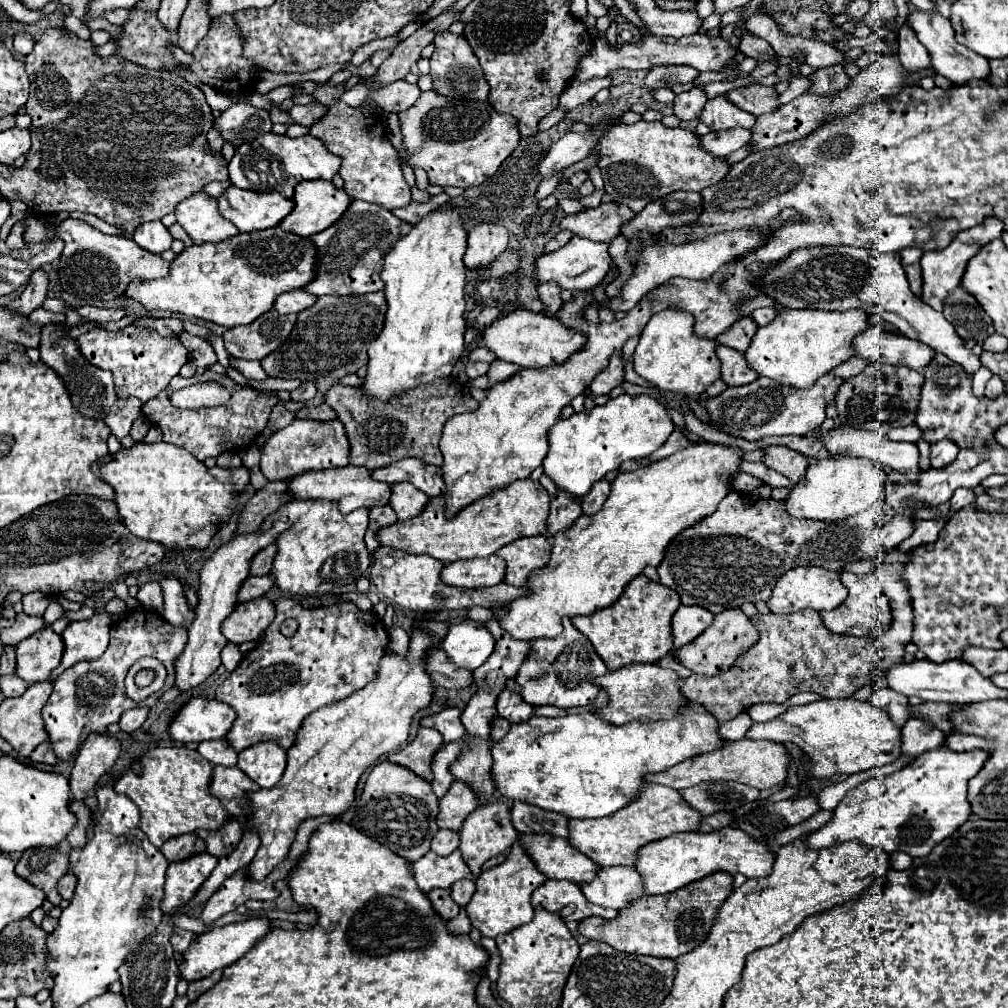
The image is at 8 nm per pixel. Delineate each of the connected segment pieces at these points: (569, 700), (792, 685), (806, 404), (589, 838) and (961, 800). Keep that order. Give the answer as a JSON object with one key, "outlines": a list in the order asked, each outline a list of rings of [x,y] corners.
{"outlines":[[[[563,618],[563,632],[557,638],[537,638],[531,642],[531,652],[523,660],[517,682],[521,686],[521,696],[531,706],[551,704],[557,708],[571,706],[589,706],[599,688],[593,686],[593,680],[607,672],[603,660],[597,656],[593,644],[571,624],[569,618]]],[[[799,610],[791,614],[755,614],[751,622],[759,630],[759,642],[741,654],[729,670],[723,674],[711,676],[711,678],[687,678],[681,682],[681,692],[687,696],[687,700],[697,702],[705,706],[715,718],[723,724],[727,720],[733,720],[737,714],[745,712],[749,706],[759,702],[775,702],[785,704],[793,694],[797,692],[815,692],[823,698],[849,698],[859,688],[867,684],[867,678],[871,678],[871,670],[877,666],[877,648],[879,644],[871,636],[863,638],[843,638],[839,634],[831,634],[823,622],[819,620],[819,612],[815,610]]],[[[825,374],[811,388],[799,390],[793,386],[779,386],[771,378],[757,378],[755,382],[739,388],[727,388],[717,398],[705,398],[705,406],[711,414],[711,424],[717,424],[731,436],[745,440],[759,440],[763,436],[805,436],[825,420],[827,404],[835,402],[835,394],[843,384],[841,378]]],[[[647,784],[641,796],[631,802],[631,806],[625,806],[611,816],[595,820],[571,820],[569,840],[577,850],[581,850],[599,866],[635,866],[637,852],[645,844],[667,838],[677,832],[695,832],[701,820],[703,816],[691,806],[687,806],[687,802],[677,790],[671,790],[661,784]]],[[[939,746],[935,750],[923,752],[923,756],[917,756],[909,766],[905,766],[899,772],[893,772],[883,778],[869,778],[845,794],[841,804],[835,808],[833,818],[807,838],[807,846],[823,848],[847,840],[859,840],[875,848],[883,846],[897,850],[899,846],[899,850],[903,852],[915,850],[915,858],[927,856],[933,850],[933,846],[937,846],[943,838],[949,838],[963,822],[969,820],[971,802],[967,802],[967,782],[983,768],[985,760],[987,760],[987,750],[955,752],[955,750],[947,750],[945,746]]]]}

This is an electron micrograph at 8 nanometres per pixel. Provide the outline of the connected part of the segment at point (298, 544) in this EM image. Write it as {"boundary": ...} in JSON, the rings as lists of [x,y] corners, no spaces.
{"boundary":[[[291,500],[273,518],[289,524],[277,538],[279,550],[271,570],[281,590],[291,594],[331,594],[345,584],[357,582],[367,572],[371,564],[371,554],[363,542],[369,528],[367,508],[341,514],[339,504],[331,500]]]}

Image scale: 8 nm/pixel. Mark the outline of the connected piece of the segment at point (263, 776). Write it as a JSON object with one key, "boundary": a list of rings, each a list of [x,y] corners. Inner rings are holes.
{"boundary":[[[259,742],[239,752],[237,766],[261,788],[273,788],[287,766],[287,752],[275,742]]]}

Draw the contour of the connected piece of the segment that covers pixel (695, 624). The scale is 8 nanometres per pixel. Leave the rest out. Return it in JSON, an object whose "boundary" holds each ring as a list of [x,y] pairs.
{"boundary":[[[681,606],[671,620],[671,632],[673,632],[671,652],[693,642],[707,626],[711,626],[713,618],[715,616],[701,606]]]}

